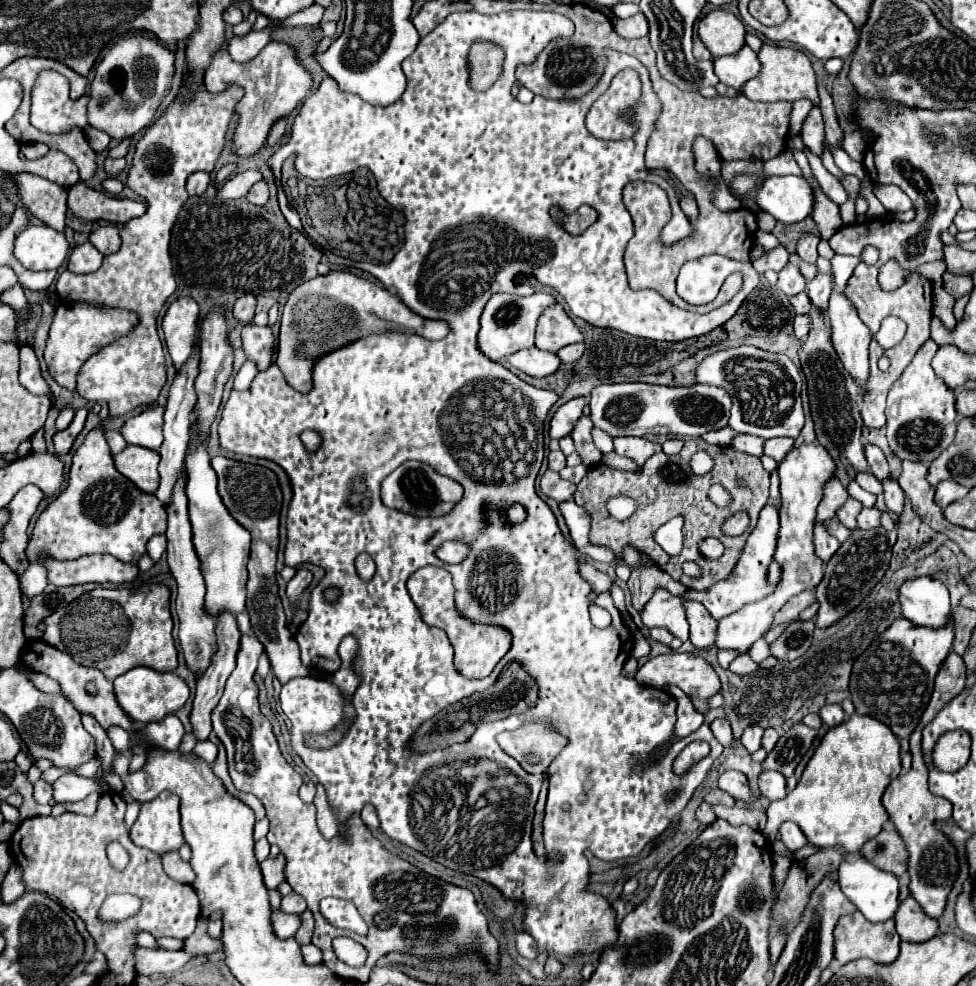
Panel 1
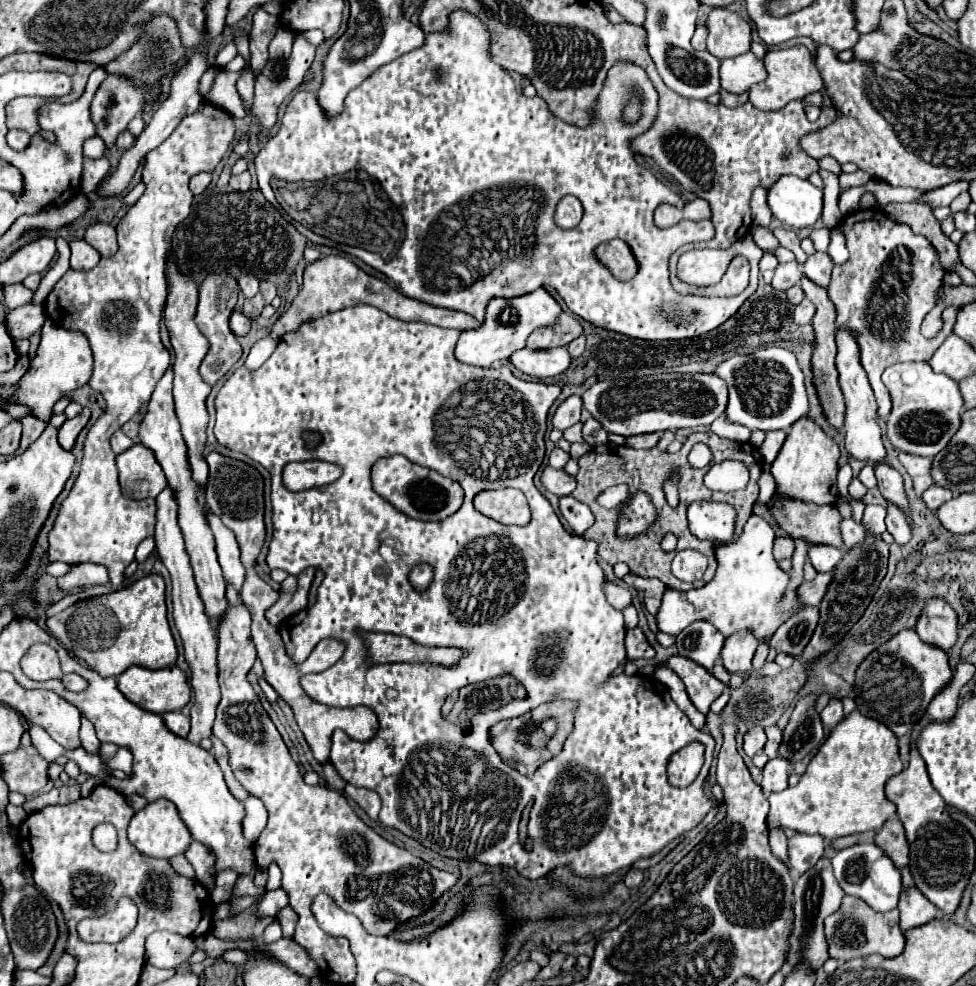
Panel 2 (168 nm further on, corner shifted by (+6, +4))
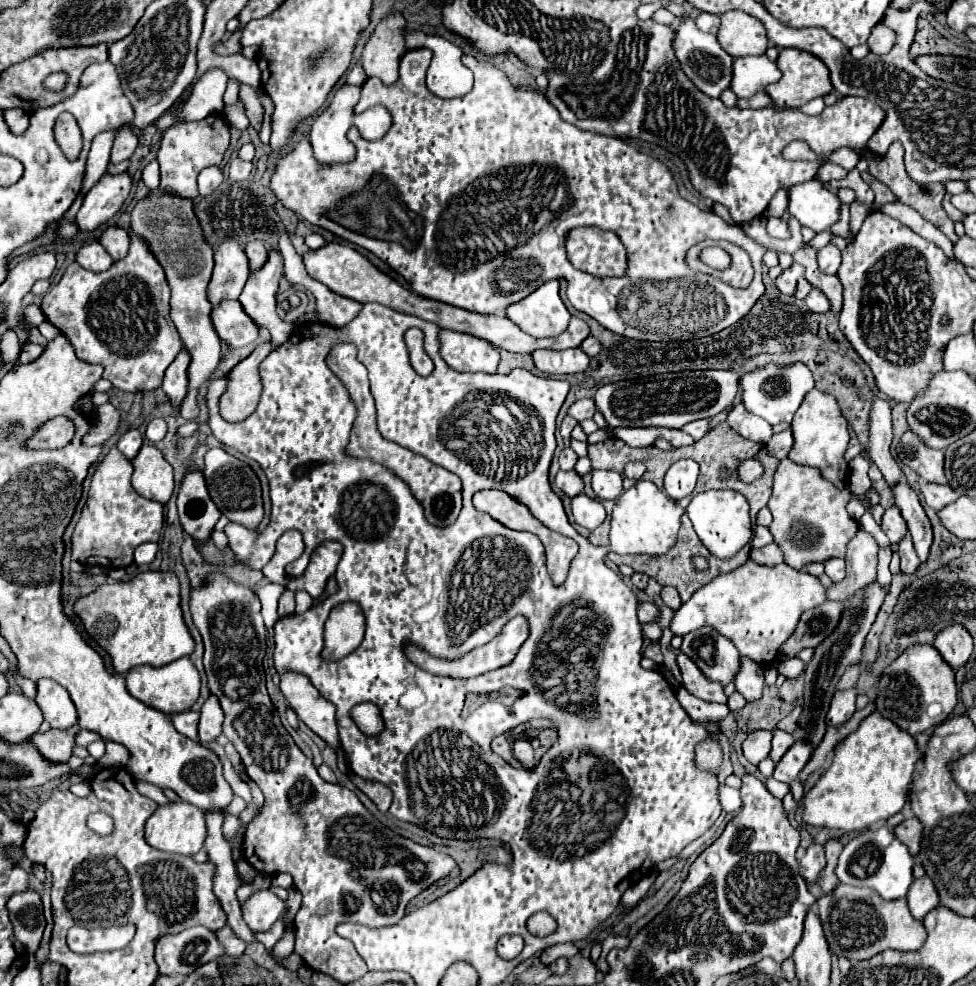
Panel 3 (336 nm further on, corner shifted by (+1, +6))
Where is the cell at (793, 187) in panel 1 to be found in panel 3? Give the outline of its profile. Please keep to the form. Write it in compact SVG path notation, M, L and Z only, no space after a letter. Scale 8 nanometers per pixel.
M816 178L792 186L790 190L788 212L814 232L830 230L830 226L840 220L840 206L840 198Z

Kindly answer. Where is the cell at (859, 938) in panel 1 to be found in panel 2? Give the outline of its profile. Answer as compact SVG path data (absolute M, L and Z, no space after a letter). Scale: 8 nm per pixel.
M845 896L841 908L829 918L825 918L825 938L829 944L829 956L835 958L837 962L847 962L851 958L861 958L869 954L893 958L899 956L905 946L903 932L899 930L899 910L879 914L853 896Z

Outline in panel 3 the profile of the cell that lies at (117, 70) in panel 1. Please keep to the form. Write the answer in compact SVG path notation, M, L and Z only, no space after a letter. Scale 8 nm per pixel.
M122 126L116 134L116 140L114 140L114 148L112 148L112 164L120 164L124 160L128 160L134 150L138 146L138 138L130 132L128 126Z

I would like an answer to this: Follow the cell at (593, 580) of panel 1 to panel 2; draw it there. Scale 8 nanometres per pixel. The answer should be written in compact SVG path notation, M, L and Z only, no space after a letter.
M607 580L603 590L605 590L605 596L607 596L607 602L611 606L615 606L617 610L623 610L627 604L631 604L631 592L625 590L625 588L621 588L619 584Z

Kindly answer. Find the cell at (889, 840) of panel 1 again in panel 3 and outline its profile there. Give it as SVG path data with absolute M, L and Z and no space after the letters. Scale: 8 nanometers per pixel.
M916 818L904 820L902 824L898 824L894 828L894 834L898 836L900 842L904 842L908 846L908 850L912 854L918 854L920 840L922 840L922 824L920 824L920 820L916 820Z

